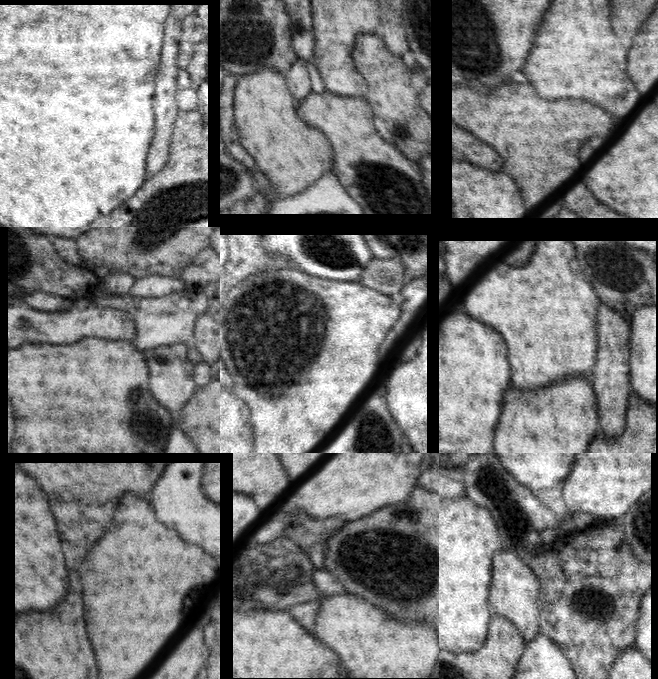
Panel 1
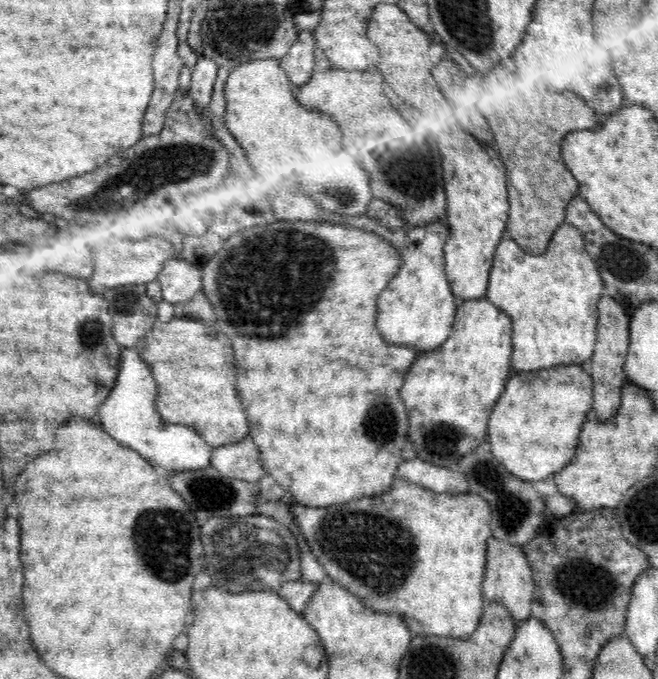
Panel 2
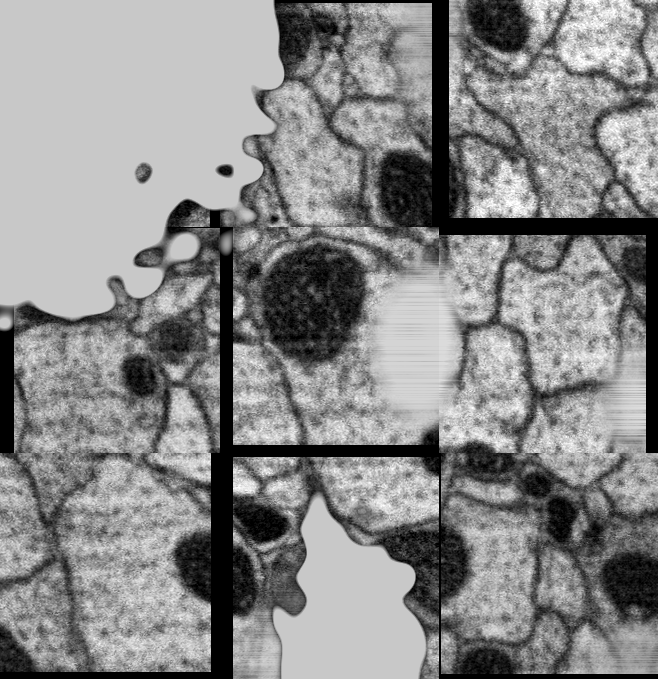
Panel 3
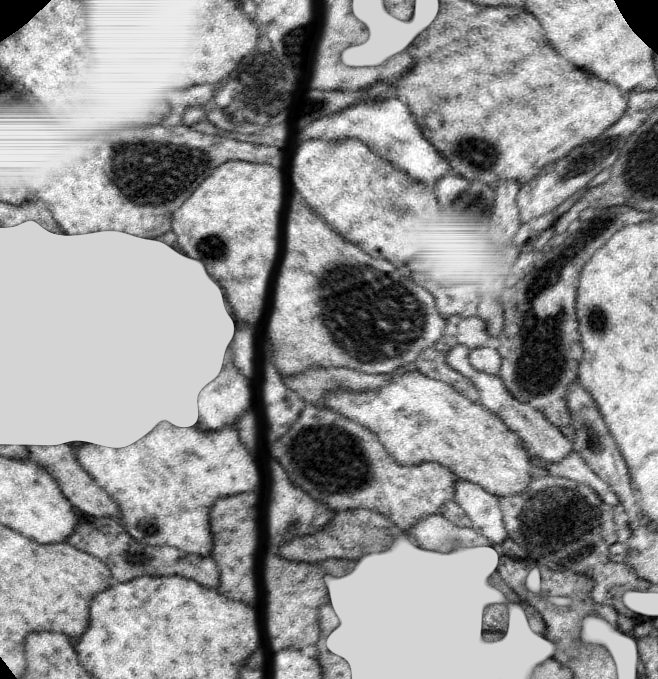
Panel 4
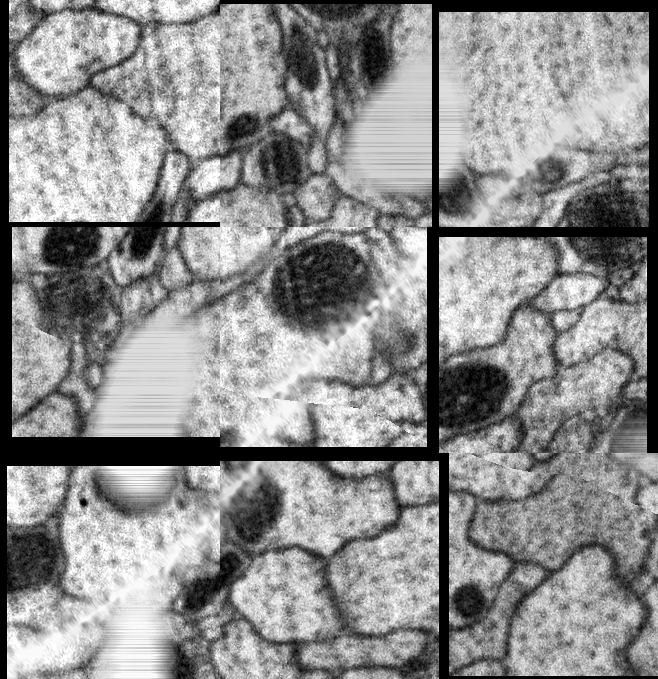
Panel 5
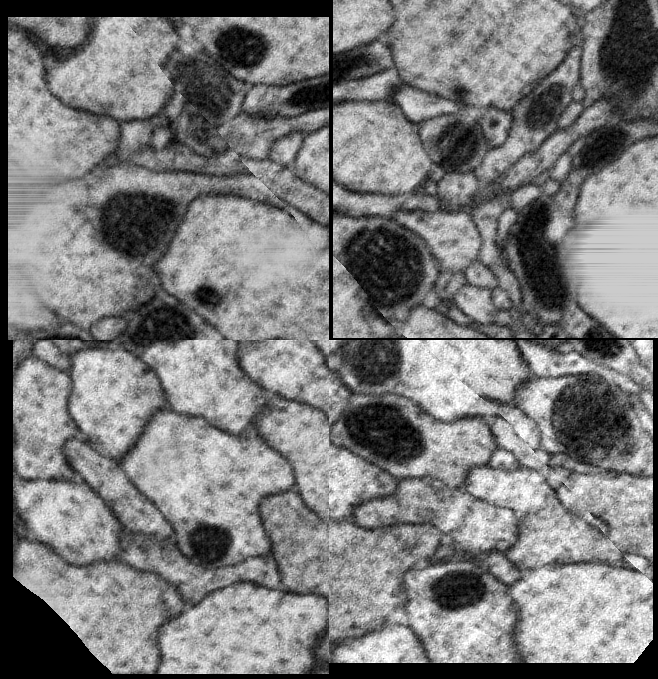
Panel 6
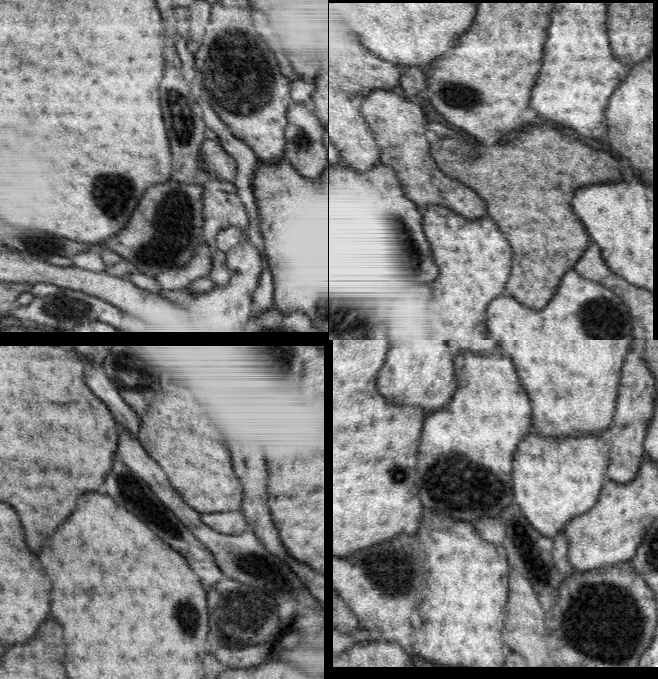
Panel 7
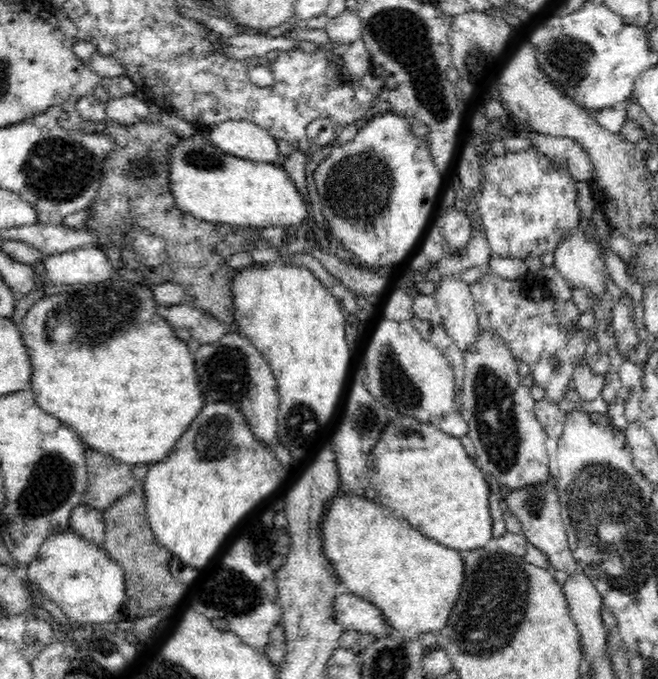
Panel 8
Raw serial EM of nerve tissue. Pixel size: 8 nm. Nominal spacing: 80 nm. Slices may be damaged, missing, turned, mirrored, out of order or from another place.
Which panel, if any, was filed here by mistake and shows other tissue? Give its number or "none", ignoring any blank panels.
8

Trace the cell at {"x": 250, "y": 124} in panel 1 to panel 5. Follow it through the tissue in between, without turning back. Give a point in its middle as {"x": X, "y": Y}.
{"x": 467, "y": 303}

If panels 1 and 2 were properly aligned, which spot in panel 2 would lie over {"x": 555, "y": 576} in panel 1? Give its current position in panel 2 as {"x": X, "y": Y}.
{"x": 547, "y": 552}

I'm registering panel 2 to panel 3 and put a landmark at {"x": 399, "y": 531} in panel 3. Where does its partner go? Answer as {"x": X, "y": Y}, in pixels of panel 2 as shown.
{"x": 339, "y": 512}

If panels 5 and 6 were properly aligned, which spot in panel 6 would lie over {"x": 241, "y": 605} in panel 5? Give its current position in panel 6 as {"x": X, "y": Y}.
{"x": 86, "y": 373}

